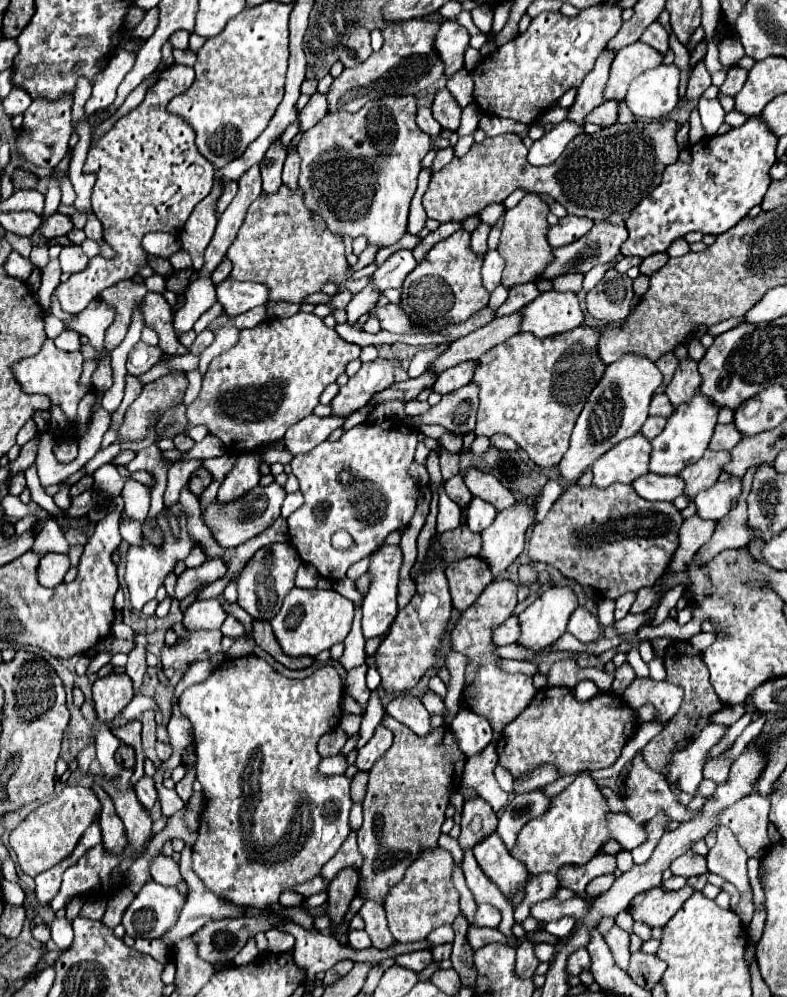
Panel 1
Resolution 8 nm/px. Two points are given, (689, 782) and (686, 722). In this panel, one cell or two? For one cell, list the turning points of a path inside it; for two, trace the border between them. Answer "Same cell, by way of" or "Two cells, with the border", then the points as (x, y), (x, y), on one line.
Two cells, with the border (669, 764), (672, 754), (675, 754), (676, 750), (690, 746), (706, 727)

